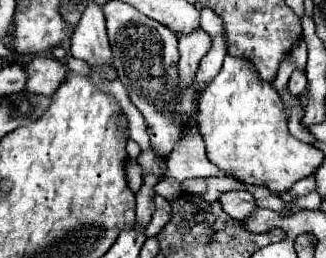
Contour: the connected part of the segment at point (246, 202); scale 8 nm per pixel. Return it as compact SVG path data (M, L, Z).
M238 190L238 192L226 192L218 198L218 202L222 204L224 212L228 216L232 216L234 220L242 220L246 218L250 212L254 212L256 204L254 204L254 198L250 192L246 190Z

